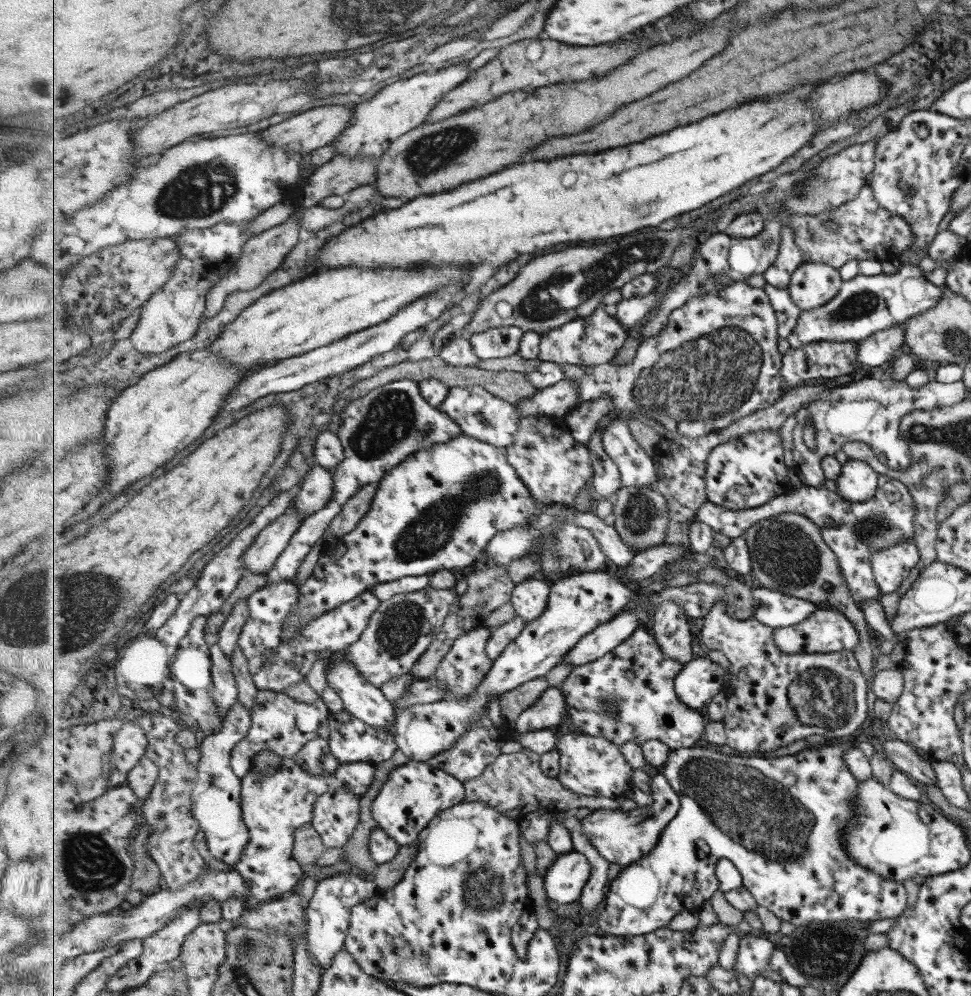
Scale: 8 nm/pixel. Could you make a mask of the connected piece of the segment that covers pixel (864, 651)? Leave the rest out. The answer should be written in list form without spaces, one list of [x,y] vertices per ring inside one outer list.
[[[779,514],[768,520],[755,524],[746,532],[745,540],[753,554],[753,575],[760,585],[783,594],[794,595],[797,598],[817,604],[831,604],[854,626],[859,645],[853,650],[862,674],[867,674],[874,665],[876,644],[878,639],[866,623],[860,607],[849,594],[846,580],[838,566],[837,556],[823,543],[819,528],[801,514]]]

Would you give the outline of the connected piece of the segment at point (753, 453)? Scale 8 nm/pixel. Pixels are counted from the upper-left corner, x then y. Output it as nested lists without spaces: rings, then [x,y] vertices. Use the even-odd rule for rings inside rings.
[[[760,430],[714,448],[705,465],[708,502],[729,510],[759,508],[793,490],[786,449],[778,430]]]

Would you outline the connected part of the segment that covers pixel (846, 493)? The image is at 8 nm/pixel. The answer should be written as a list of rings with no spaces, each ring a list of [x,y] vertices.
[[[847,459],[834,480],[835,494],[847,502],[865,502],[875,495],[878,474],[862,460]]]

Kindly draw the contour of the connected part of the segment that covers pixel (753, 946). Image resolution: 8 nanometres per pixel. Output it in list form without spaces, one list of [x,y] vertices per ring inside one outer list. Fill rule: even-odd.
[[[746,935],[739,942],[734,970],[756,979],[761,972],[770,971],[770,960],[777,945],[762,936]]]

